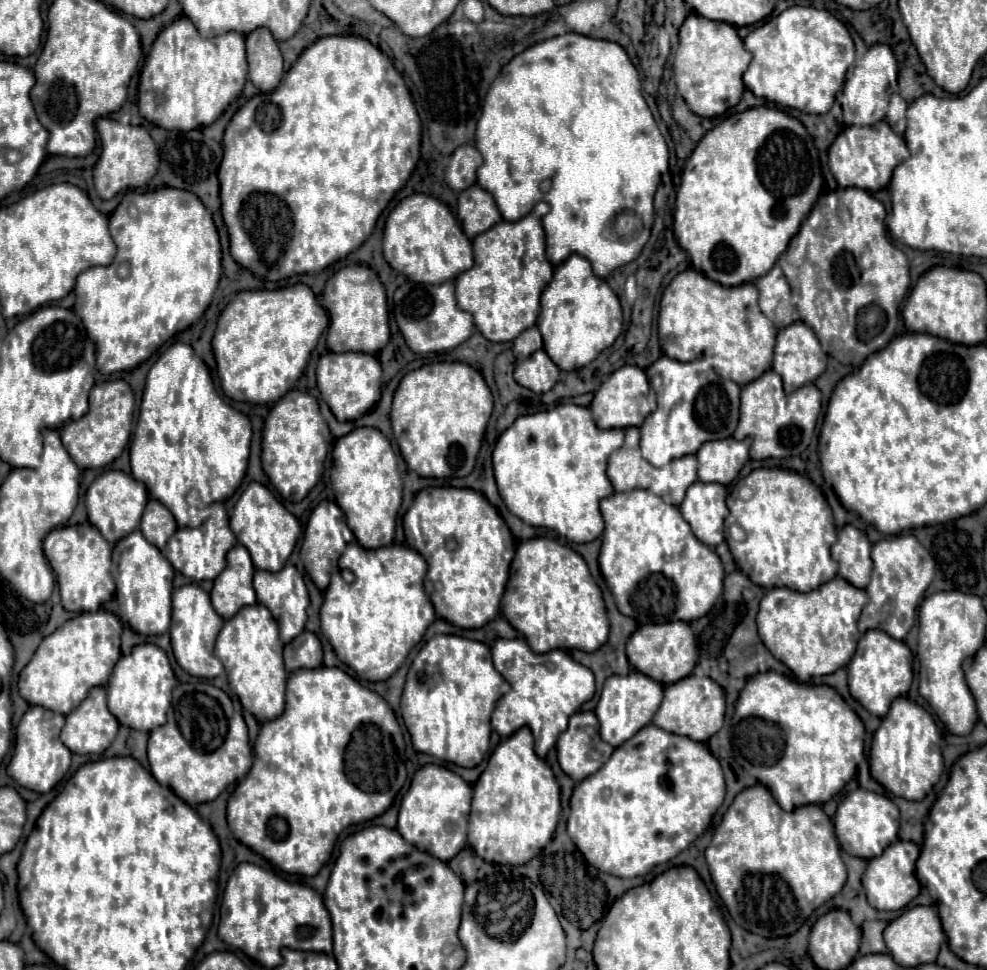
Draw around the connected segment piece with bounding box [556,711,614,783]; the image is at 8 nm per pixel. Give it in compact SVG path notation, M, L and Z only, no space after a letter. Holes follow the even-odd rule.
M574 713L570 717L570 725L566 731L560 733L556 749L558 749L558 763L566 775L570 775L576 783L588 777L590 773L598 771L614 751L608 743L602 743L598 737L588 735L584 729L593 729L590 734L597 734L598 719L594 713ZM590 751L598 751L600 757L592 757Z

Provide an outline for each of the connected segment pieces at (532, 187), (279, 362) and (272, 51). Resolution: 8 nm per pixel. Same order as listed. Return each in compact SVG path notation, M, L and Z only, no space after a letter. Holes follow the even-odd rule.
M566 33L560 37L540 41L532 47L528 47L526 51L522 51L520 55L512 57L508 61L508 65L502 67L502 73L494 79L490 93L486 95L482 117L478 119L478 125L476 125L476 147L484 159L482 167L478 169L478 185L482 185L482 189L494 193L494 199L498 201L498 209L506 221L518 221L518 217L524 217L526 213L530 213L532 205L536 205L540 201L548 203L550 211L542 217L542 227L546 231L546 255L550 257L552 265L562 263L570 253L578 253L592 263L592 269L594 269L594 273L598 273L598 277L606 277L612 269L636 259L638 253L642 251L644 243L648 241L650 227L654 221L652 199L654 199L654 191L660 183L664 169L668 169L668 147L666 147L666 141L664 141L662 133L658 131L656 121L654 121L654 117L652 117L652 113L640 93L638 71L632 65L626 51L618 43L604 41L604 39L592 39L592 37L586 37L580 33ZM624 211L632 211L636 215L636 219L638 219L636 233L632 235L628 229L628 241L606 241L604 229L608 229L610 223L614 221L614 217Z
M304 283L274 291L240 291L220 313L212 339L222 391L234 401L260 405L278 401L304 373L308 357L326 327L326 311Z
M258 27L246 35L246 55L248 55L248 77L262 91L274 91L284 75L282 53L266 27Z

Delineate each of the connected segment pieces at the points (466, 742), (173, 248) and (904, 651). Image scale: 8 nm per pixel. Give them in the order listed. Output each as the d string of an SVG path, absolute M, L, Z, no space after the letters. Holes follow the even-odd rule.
M434 635L416 655L406 677L406 687L402 693L402 719L412 735L412 745L416 751L434 755L442 761L456 763L460 767L478 765L490 745L490 715L496 701L510 691L508 681L494 669L490 649L480 643L458 635Z
M160 187L148 193L126 193L110 217L110 235L118 245L112 265L82 271L74 287L74 313L82 319L88 337L96 345L96 369L104 375L136 369L174 333L196 323L214 297L222 259L212 215L194 193L184 189ZM118 263L130 265L130 270L116 270Z
M878 629L866 631L858 641L858 649L852 661L848 663L850 695L872 715L884 717L890 709L892 699L906 695L910 683L912 683L912 653L908 645L904 641L892 639L890 635Z

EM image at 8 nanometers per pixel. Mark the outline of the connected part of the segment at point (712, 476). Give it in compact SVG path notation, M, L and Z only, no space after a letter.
M734 437L706 441L696 457L698 457L698 479L714 481L720 485L730 485L740 473L742 465L748 461L750 437L738 441Z

